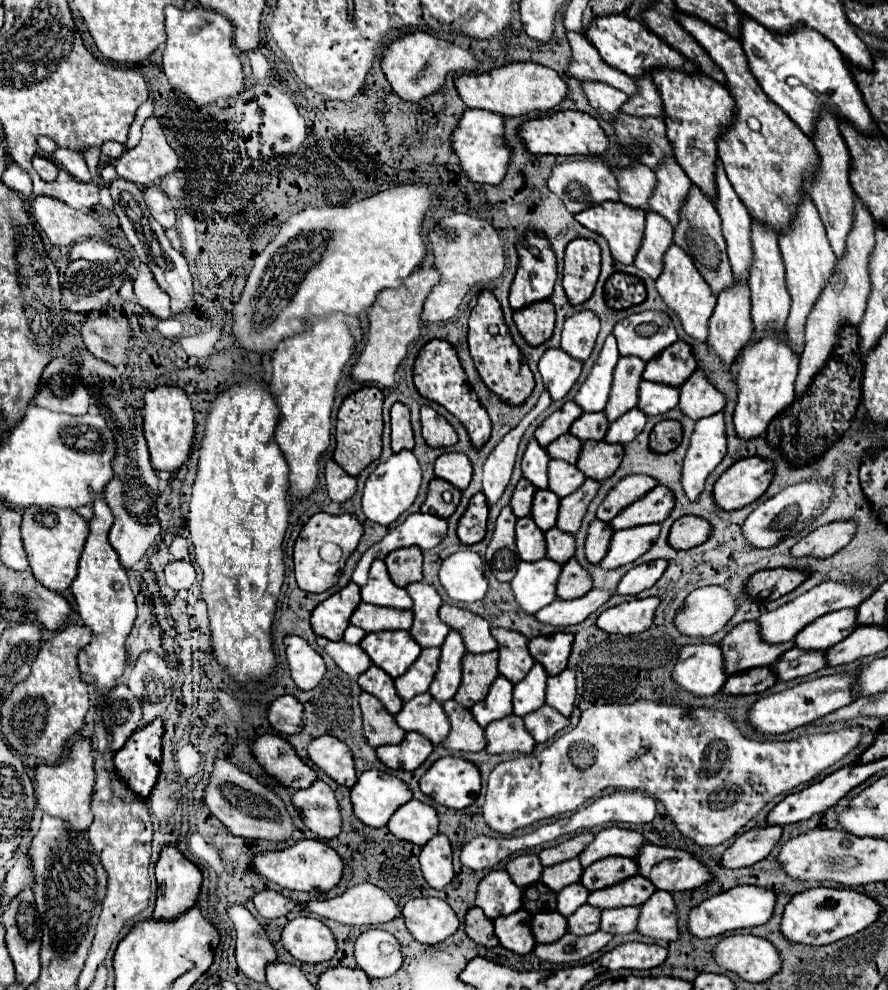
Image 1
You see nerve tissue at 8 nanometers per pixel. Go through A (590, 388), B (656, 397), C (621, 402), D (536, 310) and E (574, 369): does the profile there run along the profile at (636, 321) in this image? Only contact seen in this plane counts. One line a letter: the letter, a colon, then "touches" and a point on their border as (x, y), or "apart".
A: touches (616, 344)
B: apart
C: touches (636, 356)
D: apart
E: apart

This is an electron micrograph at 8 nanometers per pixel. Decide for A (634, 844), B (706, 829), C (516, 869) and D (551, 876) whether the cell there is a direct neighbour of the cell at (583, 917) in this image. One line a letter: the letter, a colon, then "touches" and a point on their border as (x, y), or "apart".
A: apart
B: apart
C: apart
D: apart

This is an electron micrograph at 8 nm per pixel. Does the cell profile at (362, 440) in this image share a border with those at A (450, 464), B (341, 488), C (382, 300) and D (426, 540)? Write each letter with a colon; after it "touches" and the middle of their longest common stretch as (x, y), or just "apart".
A: apart
B: touches (343, 468)
C: touches (375, 385)
D: apart

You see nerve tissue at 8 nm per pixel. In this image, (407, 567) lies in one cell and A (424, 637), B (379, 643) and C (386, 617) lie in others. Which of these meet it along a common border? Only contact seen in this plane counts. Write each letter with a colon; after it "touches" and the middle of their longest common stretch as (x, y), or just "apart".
A: touches (413, 582)
B: apart
C: apart

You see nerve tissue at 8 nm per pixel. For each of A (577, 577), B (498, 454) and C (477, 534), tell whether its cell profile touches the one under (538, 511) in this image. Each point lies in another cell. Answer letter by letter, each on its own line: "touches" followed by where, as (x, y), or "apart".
A: apart
B: apart
C: apart

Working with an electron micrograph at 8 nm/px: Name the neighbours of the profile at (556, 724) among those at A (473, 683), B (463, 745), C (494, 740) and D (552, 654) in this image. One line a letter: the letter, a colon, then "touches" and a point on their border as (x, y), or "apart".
A: apart
B: apart
C: touches (529, 732)
D: apart

